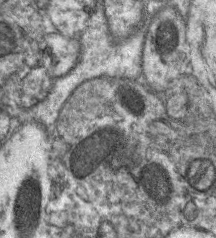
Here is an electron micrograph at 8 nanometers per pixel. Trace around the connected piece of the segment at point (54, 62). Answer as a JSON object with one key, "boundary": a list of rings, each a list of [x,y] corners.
{"boundary":[[[59,32],[46,34],[39,41],[40,63],[53,79],[70,72],[80,57],[80,39],[69,38]]]}

